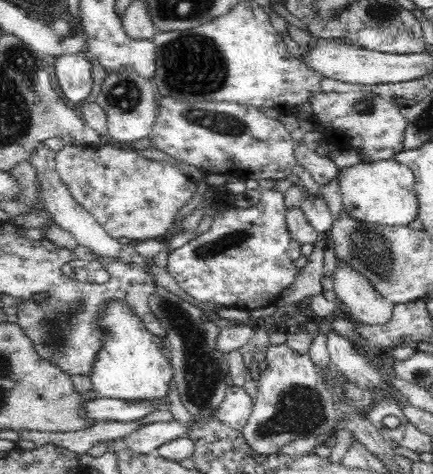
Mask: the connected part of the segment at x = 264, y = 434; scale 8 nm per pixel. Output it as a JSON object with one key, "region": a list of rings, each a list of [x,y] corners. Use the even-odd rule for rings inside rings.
{"region":[[[270,344],[266,352],[267,368],[257,380],[257,395],[253,410],[241,435],[246,444],[262,456],[278,453],[284,444],[314,436],[319,440],[334,433],[338,426],[339,410],[333,394],[326,386],[322,374],[312,362],[310,353],[298,353],[288,345]]]}

